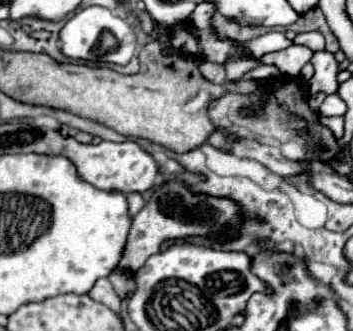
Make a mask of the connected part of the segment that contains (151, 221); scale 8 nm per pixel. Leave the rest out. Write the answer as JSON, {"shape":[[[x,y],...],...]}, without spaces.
{"shape":[[[168,177],[154,189],[150,201],[142,207],[142,211],[138,215],[134,215],[134,221],[132,221],[132,227],[128,233],[126,251],[124,251],[124,257],[118,265],[118,269],[124,273],[130,273],[130,275],[136,273],[142,267],[142,263],[146,263],[146,259],[150,255],[158,253],[160,245],[170,239],[212,237],[220,243],[234,241],[240,235],[242,221],[244,221],[242,209],[238,207],[238,203],[234,203],[234,199],[212,197],[206,193],[194,193],[184,183],[184,179]]]}

